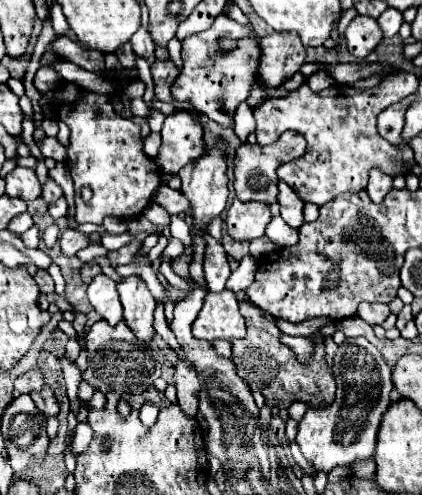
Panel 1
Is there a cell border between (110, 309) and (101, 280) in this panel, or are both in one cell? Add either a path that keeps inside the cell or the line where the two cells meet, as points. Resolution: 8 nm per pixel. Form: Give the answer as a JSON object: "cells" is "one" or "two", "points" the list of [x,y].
{"cells":"one","points":[[104,295]]}

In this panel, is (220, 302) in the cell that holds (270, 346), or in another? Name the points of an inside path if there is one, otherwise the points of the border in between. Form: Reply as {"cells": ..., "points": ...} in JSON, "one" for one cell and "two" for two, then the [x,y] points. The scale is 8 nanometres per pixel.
{"cells":"two","points":[[232,342],[234,339],[243,339],[247,333],[244,316],[240,313],[239,310],[239,302]]}

